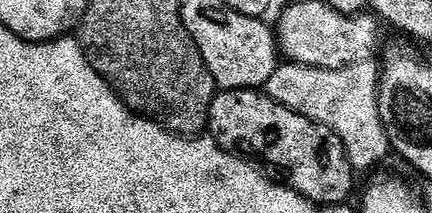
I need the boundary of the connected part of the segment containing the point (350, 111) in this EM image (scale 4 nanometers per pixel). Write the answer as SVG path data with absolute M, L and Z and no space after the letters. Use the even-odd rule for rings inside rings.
M369 61L343 68L343 74L335 71L327 74L324 68L285 62L273 70L273 78L269 78L265 91L269 98L281 102L281 106L336 132L347 148L352 169L371 168L392 151L387 128L379 116L379 98L373 97Z

